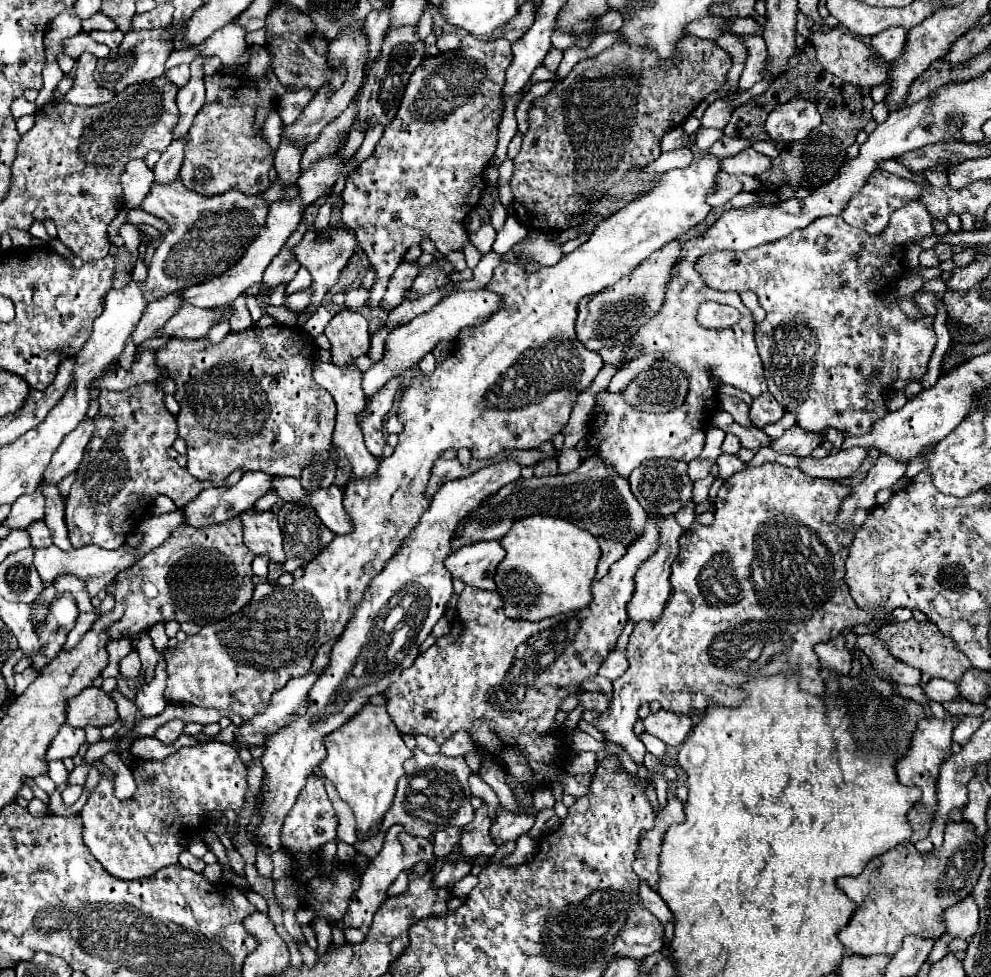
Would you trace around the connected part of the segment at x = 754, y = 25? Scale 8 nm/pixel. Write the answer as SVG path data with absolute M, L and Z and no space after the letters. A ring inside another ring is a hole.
M737 18L729 32L737 32L741 36L763 36L763 26L753 18Z

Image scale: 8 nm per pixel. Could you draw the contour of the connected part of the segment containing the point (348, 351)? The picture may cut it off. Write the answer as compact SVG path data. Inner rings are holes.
M343 310L327 324L324 334L331 344L333 364L343 366L345 362L365 356L369 350L369 330L367 320L361 312Z

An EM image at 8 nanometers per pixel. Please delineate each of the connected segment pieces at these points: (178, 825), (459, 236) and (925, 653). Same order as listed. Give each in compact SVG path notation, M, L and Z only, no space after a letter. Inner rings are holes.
M209 742L209 744L181 748L161 762L135 758L131 764L131 772L137 784L137 792L131 798L119 800L115 796L115 778L101 776L99 784L95 786L87 804L81 810L85 846L111 876L117 876L121 880L147 878L147 876L157 874L165 866L177 864L179 854L187 850L181 844L181 838L185 834L191 834L203 828L209 822L209 816L213 812L233 810L241 814L245 806L245 796L249 790L249 784L247 784L249 770L241 762L237 748L225 742Z
M467 34L461 48L455 52L425 56L421 66L413 70L413 78L409 78L397 118L393 118L393 122L385 128L373 156L349 176L341 194L343 222L355 230L361 250L369 256L371 266L377 270L377 282L369 292L369 304L365 308L379 308L393 270L403 260L409 246L419 244L423 236L429 236L437 250L445 256L469 240L465 220L479 206L481 194L487 188L483 178L497 146L497 126L503 110L501 88L505 84L505 70L511 62L513 50L509 40L501 38L487 42L473 34Z
M905 620L905 622L897 622L897 624L885 624L877 630L877 636L889 646L889 650L893 652L895 658L901 658L905 664L919 668L923 674L929 674L933 678L943 678L943 680L951 680L951 682L959 682L963 678L963 674L973 668L969 658L965 658L965 654L961 654L961 650L957 650L957 644L953 642L953 638L941 634L941 630L937 630L937 626L933 626L933 622L929 620Z

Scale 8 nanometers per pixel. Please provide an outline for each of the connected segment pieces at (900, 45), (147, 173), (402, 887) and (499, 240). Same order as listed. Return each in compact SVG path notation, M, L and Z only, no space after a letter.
M887 28L887 30L883 30L871 38L871 46L885 60L901 58L901 52L905 50L905 42L907 42L907 30L905 28Z
M145 160L129 162L129 166L125 166L125 172L121 174L125 206L141 206L145 194L151 190L151 184L153 172L147 168Z
M403 871L399 874L397 880L395 880L395 882L389 887L387 892L389 896L397 896L406 891L408 887L408 875L408 871Z
M508 215L503 228L498 231L494 242L494 251L503 255L511 250L513 245L523 240L528 235L528 230L519 224L514 216Z

